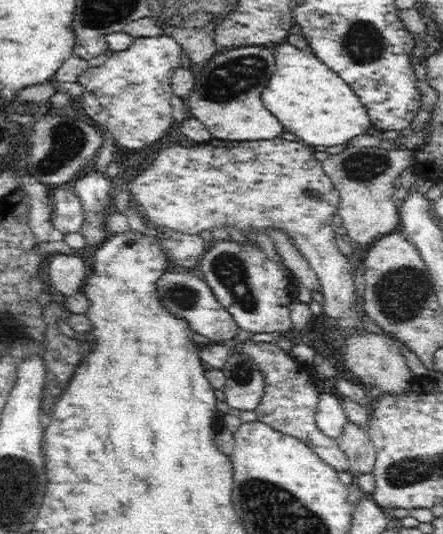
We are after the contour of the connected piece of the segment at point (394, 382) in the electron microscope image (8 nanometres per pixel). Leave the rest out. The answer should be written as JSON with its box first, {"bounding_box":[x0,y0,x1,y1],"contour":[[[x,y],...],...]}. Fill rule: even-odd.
{"bounding_box":[342,330,414,394],"contour":[[[355,330],[350,337],[346,336],[342,354],[352,376],[358,378],[362,384],[380,388],[383,394],[404,394],[408,392],[414,375],[400,348],[399,342],[386,334],[378,336],[366,330]]]}

